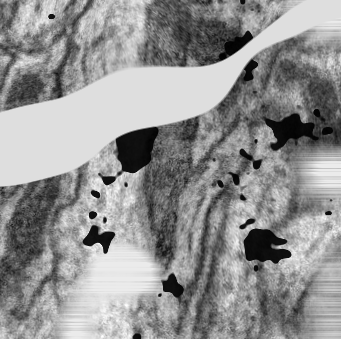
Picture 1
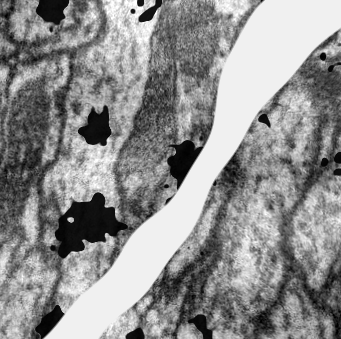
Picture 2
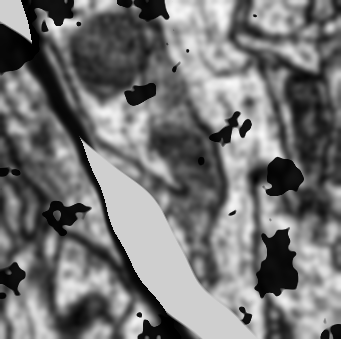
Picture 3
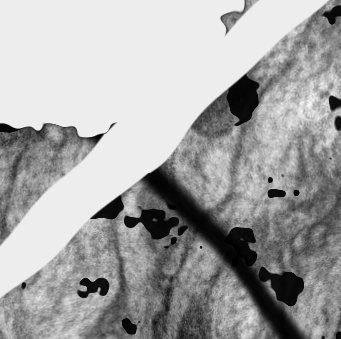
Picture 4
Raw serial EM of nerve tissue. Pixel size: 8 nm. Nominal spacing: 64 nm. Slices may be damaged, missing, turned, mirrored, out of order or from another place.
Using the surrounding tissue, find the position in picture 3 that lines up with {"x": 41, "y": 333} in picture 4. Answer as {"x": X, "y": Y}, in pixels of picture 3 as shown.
{"x": 323, "y": 319}

